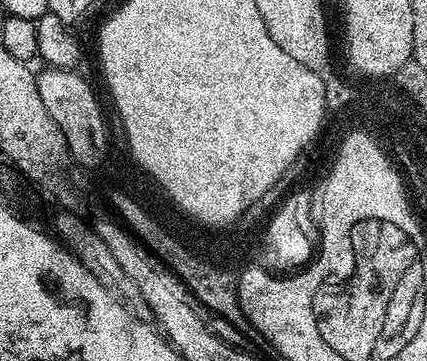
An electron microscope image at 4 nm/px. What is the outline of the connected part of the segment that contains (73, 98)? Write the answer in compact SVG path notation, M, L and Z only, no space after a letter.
M51 66L43 70L45 72L36 72L36 85L38 94L46 106L46 114L50 114L58 130L62 130L68 143L68 151L72 153L76 164L84 170L98 167L108 152L108 128L104 125L105 109L97 89L92 89L76 70Z

